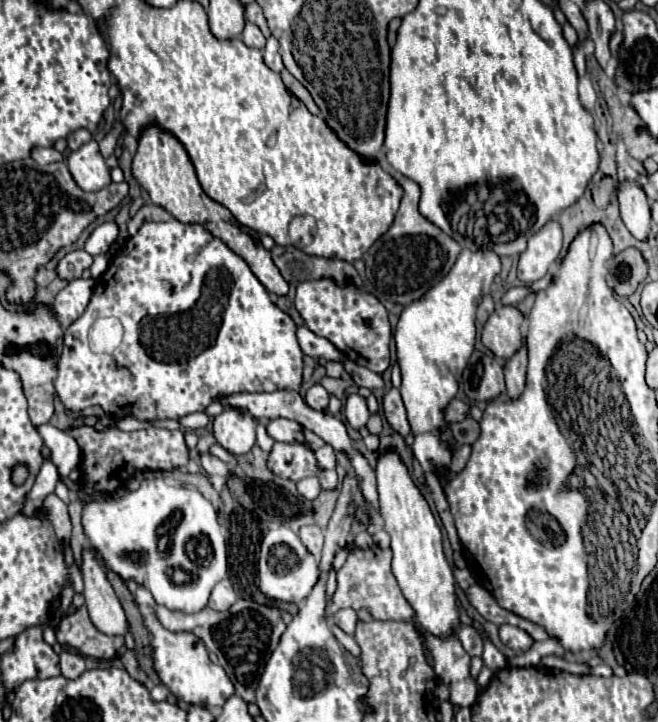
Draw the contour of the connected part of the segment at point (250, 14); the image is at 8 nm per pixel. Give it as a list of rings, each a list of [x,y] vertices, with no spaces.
[[[252,2],[250,6],[246,6],[246,20],[252,22],[252,24],[256,24],[266,38],[270,36],[270,30],[268,30],[268,26],[266,26],[266,18],[264,18],[262,8],[258,6],[258,2]]]

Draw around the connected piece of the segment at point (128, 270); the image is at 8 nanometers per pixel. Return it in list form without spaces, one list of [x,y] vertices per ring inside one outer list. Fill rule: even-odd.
[[[168,220],[168,222],[144,222],[140,226],[140,230],[130,236],[126,240],[126,244],[120,248],[120,252],[116,254],[114,262],[110,264],[110,268],[96,280],[94,292],[92,292],[92,300],[88,304],[88,308],[84,310],[84,314],[66,330],[64,336],[64,350],[58,362],[58,378],[56,378],[56,392],[62,400],[62,404],[72,410],[72,412],[80,412],[88,406],[102,406],[106,414],[118,418],[124,416],[134,416],[140,420],[154,420],[154,418],[180,418],[192,412],[202,412],[210,402],[214,402],[218,396],[224,394],[234,394],[234,392],[274,392],[274,390],[298,390],[302,384],[302,350],[298,346],[296,340],[296,324],[294,320],[282,312],[272,300],[268,290],[260,284],[260,280],[252,274],[252,270],[248,268],[248,264],[234,254],[220,238],[212,236],[202,224],[184,224],[178,220]],[[102,310],[102,318],[104,316],[114,316],[122,322],[124,326],[124,342],[122,346],[114,352],[114,354],[94,354],[88,348],[88,330],[94,324],[98,312]]]

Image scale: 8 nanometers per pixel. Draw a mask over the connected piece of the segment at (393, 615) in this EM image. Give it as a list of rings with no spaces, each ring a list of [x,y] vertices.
[[[372,546],[372,548],[352,548],[348,554],[346,564],[338,570],[338,586],[336,592],[330,598],[330,604],[326,606],[326,614],[334,616],[340,608],[366,608],[372,618],[376,620],[398,620],[398,622],[410,622],[416,624],[416,614],[412,610],[412,606],[406,602],[394,574],[390,568],[392,562],[392,550],[390,548],[380,548],[380,546]]]

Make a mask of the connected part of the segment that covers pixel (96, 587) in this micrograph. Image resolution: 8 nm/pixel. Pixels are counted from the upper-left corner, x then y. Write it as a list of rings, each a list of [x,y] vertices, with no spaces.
[[[84,548],[82,556],[82,576],[84,576],[84,598],[90,612],[92,624],[104,634],[128,634],[130,626],[124,608],[112,590],[104,568],[98,564],[92,548]]]

